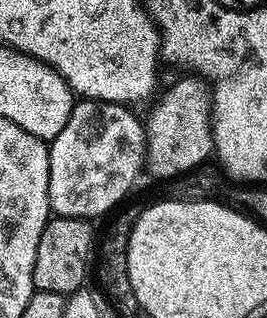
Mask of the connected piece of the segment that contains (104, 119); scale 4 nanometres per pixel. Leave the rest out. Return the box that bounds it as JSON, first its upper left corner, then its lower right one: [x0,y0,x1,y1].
[48,101,147,220]

